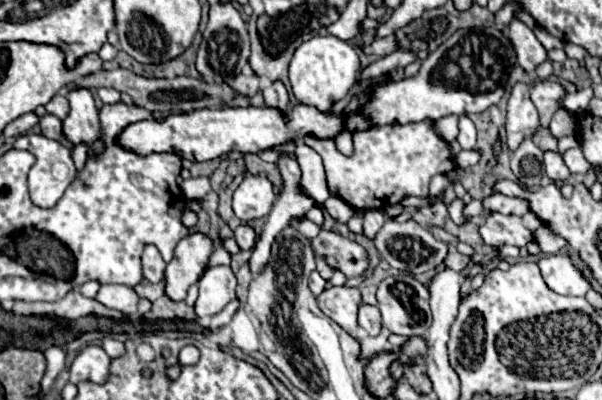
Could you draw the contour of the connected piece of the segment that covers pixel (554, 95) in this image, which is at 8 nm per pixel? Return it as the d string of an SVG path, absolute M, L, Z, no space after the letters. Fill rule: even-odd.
M554 80L536 82L532 86L530 98L540 112L540 122L542 122L544 128L550 124L550 118L560 108L560 102L564 100L564 96L566 96L564 86L560 82L554 82Z

